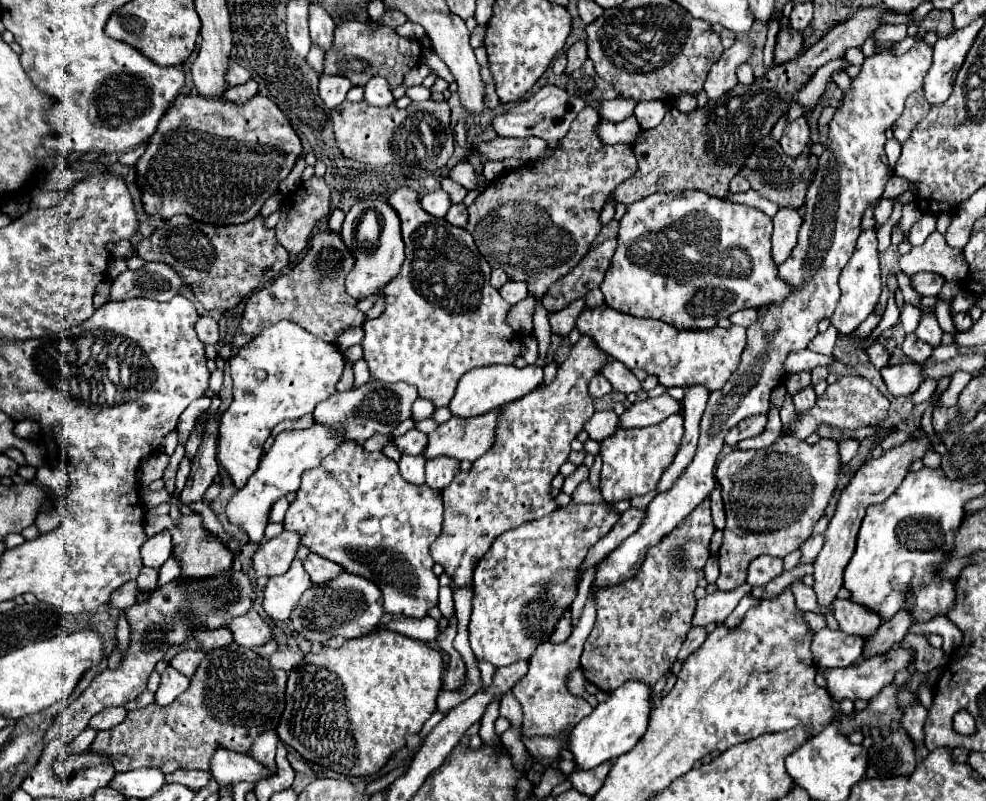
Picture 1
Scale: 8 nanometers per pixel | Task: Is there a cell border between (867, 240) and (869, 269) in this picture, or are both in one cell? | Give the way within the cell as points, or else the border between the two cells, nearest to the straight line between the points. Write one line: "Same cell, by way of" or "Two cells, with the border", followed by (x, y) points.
Same cell, by way of (867, 254)

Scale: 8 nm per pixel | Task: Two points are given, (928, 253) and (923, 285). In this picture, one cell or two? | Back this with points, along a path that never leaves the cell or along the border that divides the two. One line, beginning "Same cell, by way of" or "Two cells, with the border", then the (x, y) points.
Two cells, with the border (909, 276), (915, 275), (920, 271), (925, 273), (937, 273), (937, 275), (942, 275), (945, 278), (945, 281)

